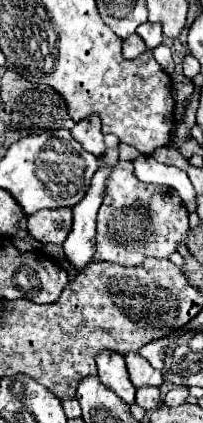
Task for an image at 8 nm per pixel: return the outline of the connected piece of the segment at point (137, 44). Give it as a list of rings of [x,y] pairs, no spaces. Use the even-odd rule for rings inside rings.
[[[131,34],[125,42],[123,42],[123,56],[125,58],[139,58],[143,52],[147,50],[143,38],[139,34]]]

